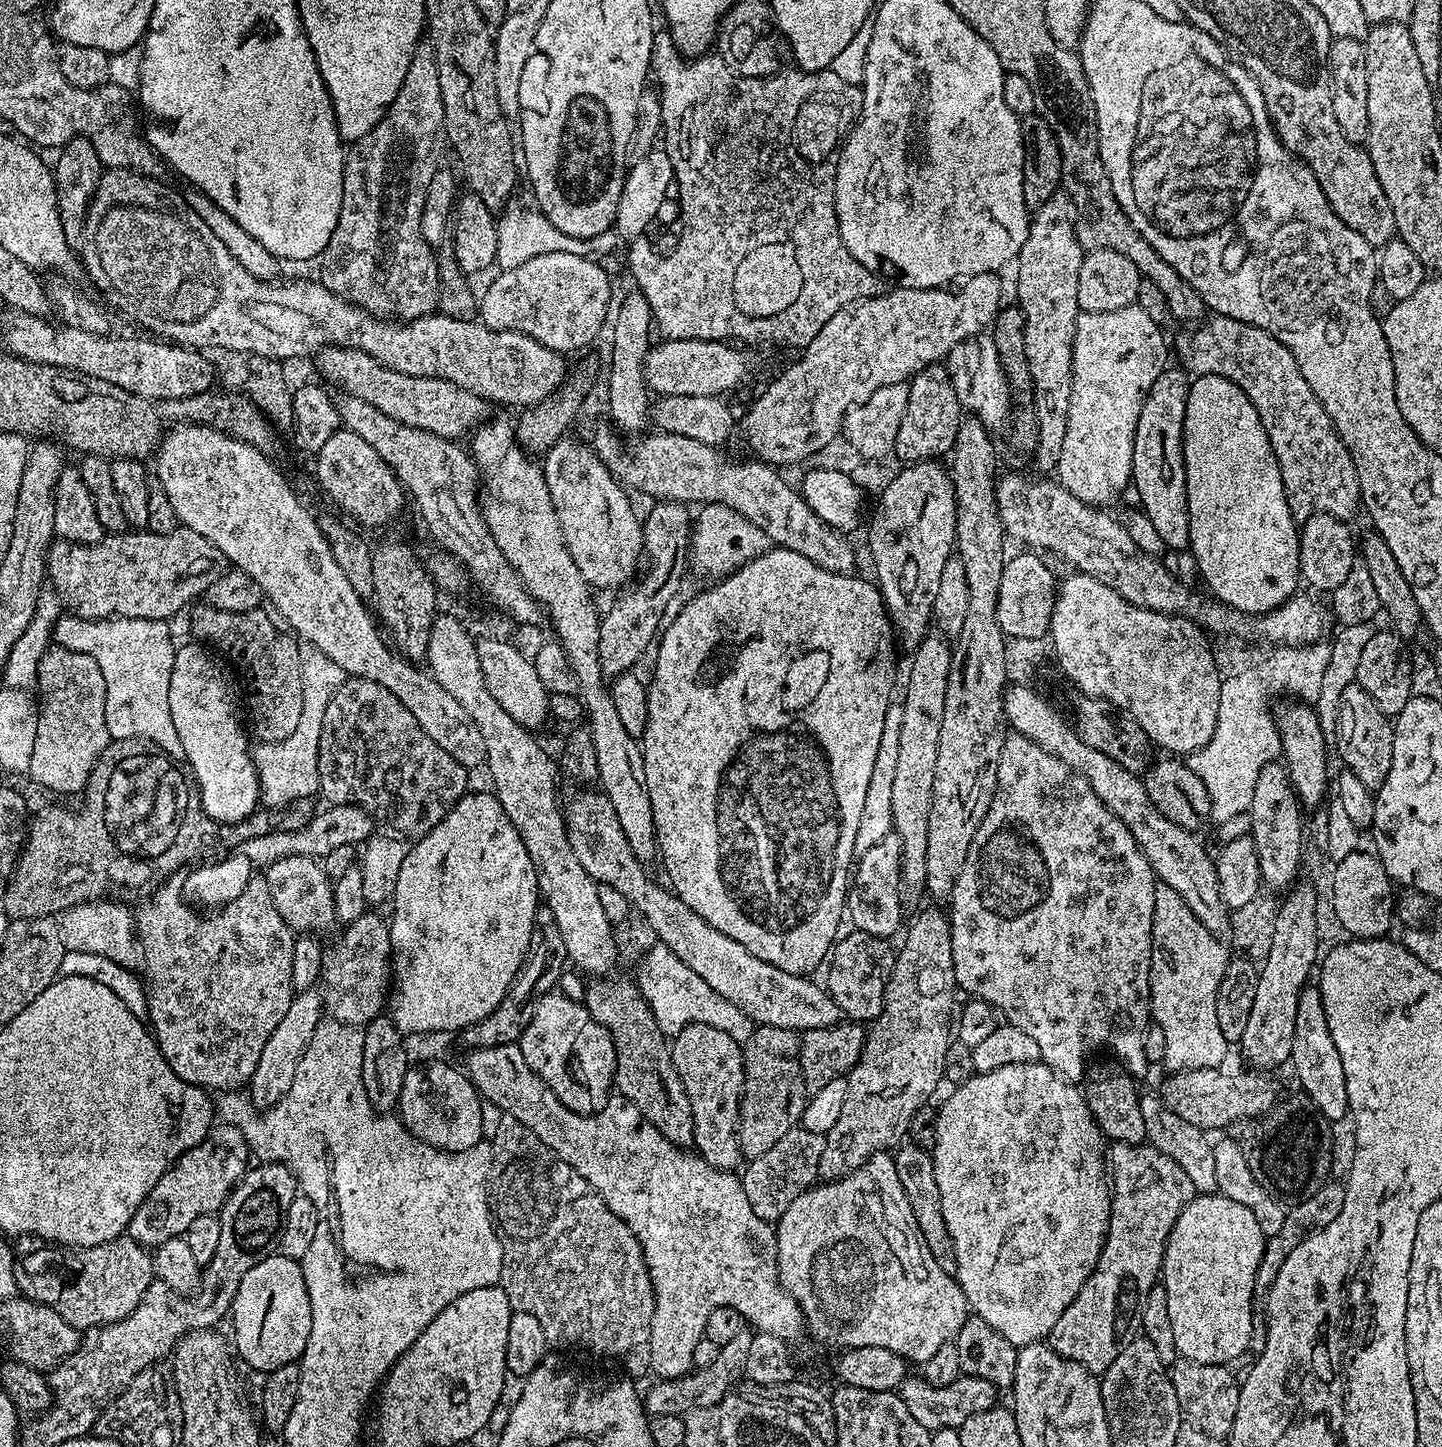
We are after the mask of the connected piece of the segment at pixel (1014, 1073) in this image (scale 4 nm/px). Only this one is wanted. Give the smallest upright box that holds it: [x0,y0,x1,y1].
[930,1062,1112,1346]

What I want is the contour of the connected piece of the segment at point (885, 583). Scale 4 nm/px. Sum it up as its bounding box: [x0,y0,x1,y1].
[868,461,956,650]

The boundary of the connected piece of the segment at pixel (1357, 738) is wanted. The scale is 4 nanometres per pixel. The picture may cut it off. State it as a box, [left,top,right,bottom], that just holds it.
[1338,683,1394,788]

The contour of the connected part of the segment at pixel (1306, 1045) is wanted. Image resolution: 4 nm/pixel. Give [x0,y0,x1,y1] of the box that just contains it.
[1289,1005,1349,1122]

